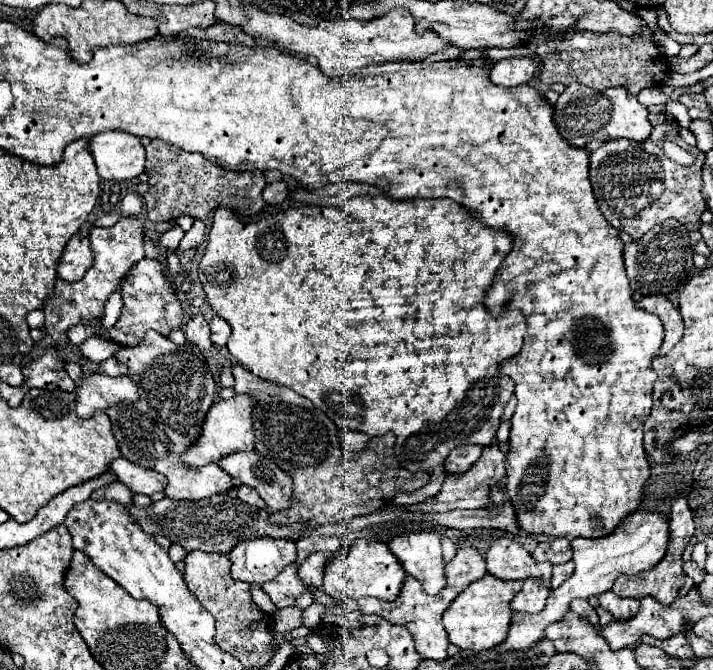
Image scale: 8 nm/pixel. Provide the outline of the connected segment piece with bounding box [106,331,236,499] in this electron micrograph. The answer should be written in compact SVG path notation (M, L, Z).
M148 331L140 345L122 347L116 353L116 359L128 367L128 377L138 385L138 391L140 391L140 399L136 403L114 405L106 411L108 417L112 419L112 429L114 429L118 445L120 445L122 457L128 459L130 463L136 463L140 467L162 473L168 479L168 487L164 493L166 493L166 497L172 497L172 499L208 499L216 493L224 493L224 491L232 489L236 485L236 479L232 479L218 465L184 467L184 463L180 461L182 451L186 451L198 439L200 429L202 429L202 421L206 417L208 407L214 401L214 391L216 391L212 373L206 365L206 359L204 359L200 347L196 347L192 343L174 345L168 337L164 337L156 331Z

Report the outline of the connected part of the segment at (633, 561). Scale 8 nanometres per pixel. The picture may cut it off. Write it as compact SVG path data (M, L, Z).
M636 511L626 519L624 525L620 525L612 535L600 537L600 539L572 539L574 549L574 575L566 579L558 589L550 591L550 597L546 601L546 607L538 615L512 615L512 625L508 639L496 647L496 651L522 651L532 647L536 641L544 637L544 629L564 619L564 615L570 609L570 601L580 597L588 599L594 595L600 595L604 591L610 591L616 577L620 575L638 575L642 571L652 569L660 559L666 555L668 549L668 517L658 511Z

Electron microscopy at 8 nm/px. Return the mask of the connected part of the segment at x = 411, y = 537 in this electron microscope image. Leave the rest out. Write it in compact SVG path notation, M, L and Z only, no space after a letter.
M404 531L388 541L390 551L400 559L406 573L424 585L428 595L436 595L446 585L440 537L434 531Z

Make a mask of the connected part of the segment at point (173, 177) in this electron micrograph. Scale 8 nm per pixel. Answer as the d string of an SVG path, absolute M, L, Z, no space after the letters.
M150 141L150 145L146 145L146 173L150 191L144 195L144 205L148 219L154 223L174 221L180 215L206 221L218 207L234 211L242 217L252 217L264 207L264 171L240 171L238 175L238 171L220 169L202 155L182 151L180 147L164 141Z

